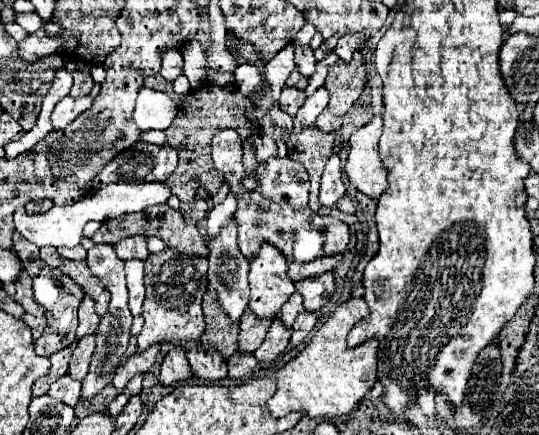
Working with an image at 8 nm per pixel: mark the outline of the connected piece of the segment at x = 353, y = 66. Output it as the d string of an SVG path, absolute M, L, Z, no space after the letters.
M355 52L349 62L339 60L325 80L325 88L331 94L327 108L317 116L315 126L323 132L335 132L341 126L343 114L355 104L367 82L361 54Z

